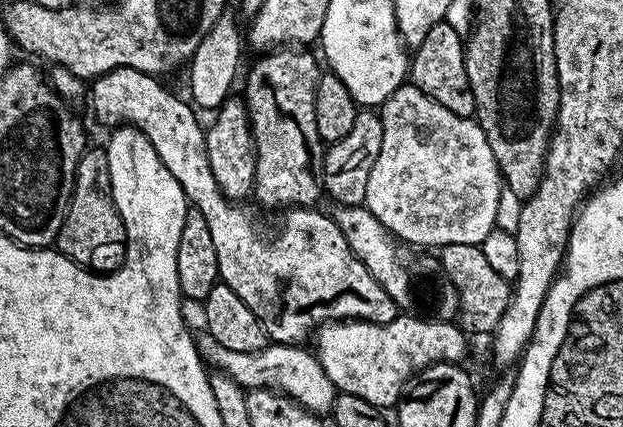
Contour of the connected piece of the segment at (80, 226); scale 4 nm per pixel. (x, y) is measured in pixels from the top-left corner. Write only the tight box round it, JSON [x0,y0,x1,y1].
[54,148,127,274]

